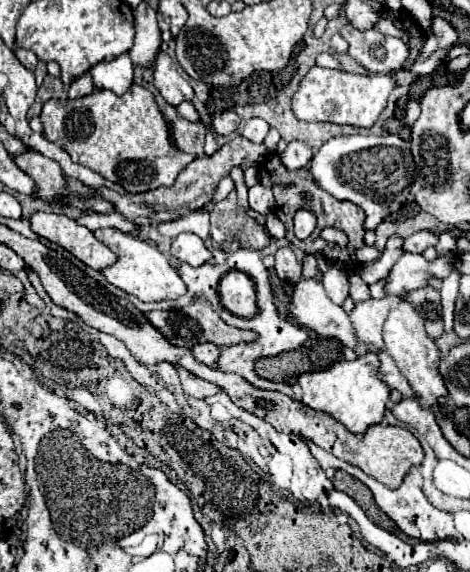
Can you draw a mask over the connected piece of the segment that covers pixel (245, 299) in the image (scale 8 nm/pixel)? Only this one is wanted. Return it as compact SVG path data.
M238 270L224 274L220 280L220 286L218 286L218 292L220 292L220 302L228 312L232 312L236 316L244 316L244 318L254 316L256 288L248 276L244 276Z

